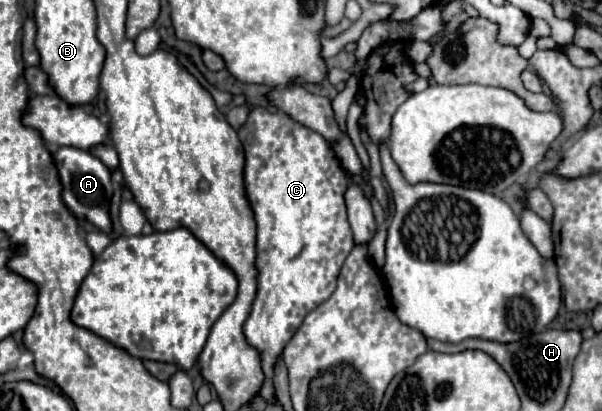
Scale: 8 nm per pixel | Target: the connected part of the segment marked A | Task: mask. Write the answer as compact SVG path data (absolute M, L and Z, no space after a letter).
M53 148L53 158L59 168L65 204L79 218L85 218L97 230L109 234L113 230L113 222L111 222L111 214L109 214L113 184L111 184L111 172L107 170L107 166L97 156L93 156L89 152L81 152L79 148Z

